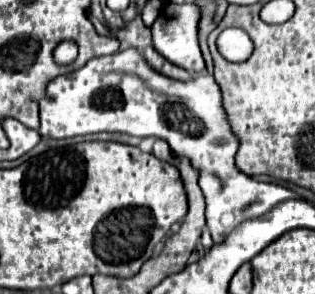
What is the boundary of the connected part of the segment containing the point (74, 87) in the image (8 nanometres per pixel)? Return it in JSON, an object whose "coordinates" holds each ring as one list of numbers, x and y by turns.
{"coordinates":[[127,50,127,64,121,68,115,68,113,56,103,56,103,58,93,58,87,62,83,68,57,76,55,80,49,82,45,98,41,98,41,136,49,138,71,138,71,136,85,136,85,134,95,134,95,132,121,132,129,136,155,136,165,140,175,156,185,156,189,158,191,166,199,172,199,186,205,194,205,216,207,216,207,228,211,232,213,240,225,238,239,222,247,218,255,218,259,214,265,214,275,206,275,202,287,200,287,198,297,198,295,192,291,192,285,186,279,184,261,184,255,178,243,174,235,166,235,152,239,148,239,138,233,132,227,112,223,108,223,96,213,80,213,76,199,76,187,82,177,82,171,78,165,78,149,68,149,82,141,78,141,74,133,68,137,62,141,62,139,54,135,50]]}

